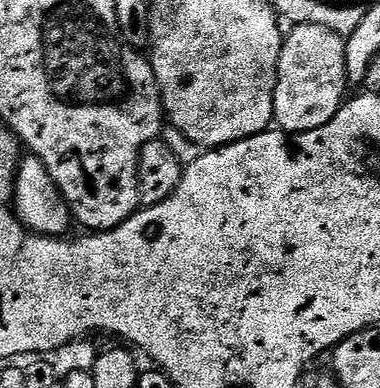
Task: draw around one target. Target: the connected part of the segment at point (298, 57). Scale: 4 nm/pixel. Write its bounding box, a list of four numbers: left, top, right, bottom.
[273,24,350,134]

